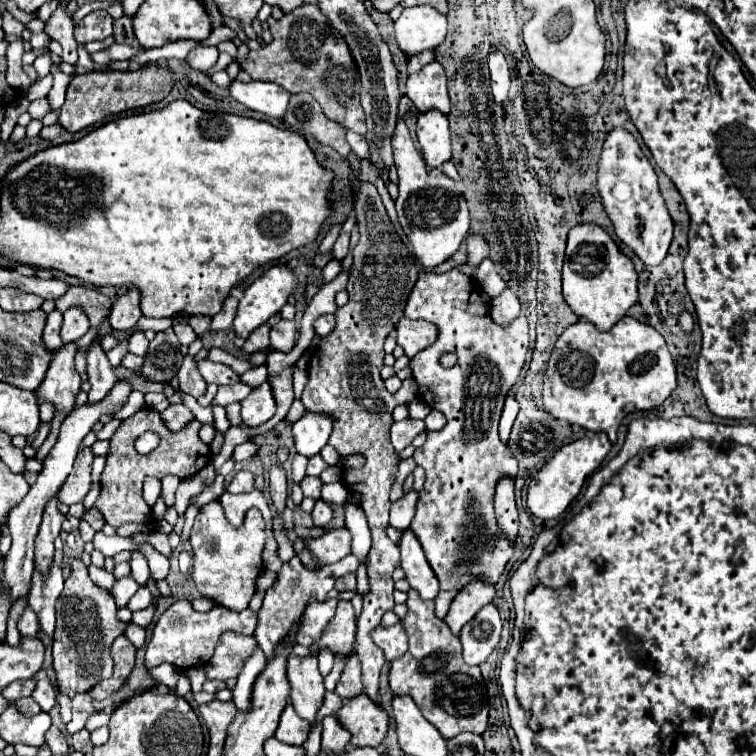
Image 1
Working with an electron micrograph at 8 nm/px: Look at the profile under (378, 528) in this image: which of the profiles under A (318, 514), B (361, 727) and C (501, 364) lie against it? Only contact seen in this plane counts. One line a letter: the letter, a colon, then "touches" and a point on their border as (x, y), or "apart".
A: apart
B: touches (370, 698)
C: touches (410, 292)

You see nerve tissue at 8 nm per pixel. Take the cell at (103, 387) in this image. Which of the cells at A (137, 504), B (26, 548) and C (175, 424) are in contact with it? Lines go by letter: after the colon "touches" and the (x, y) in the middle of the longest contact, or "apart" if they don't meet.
A: apart
B: touches (105, 397)
C: apart

